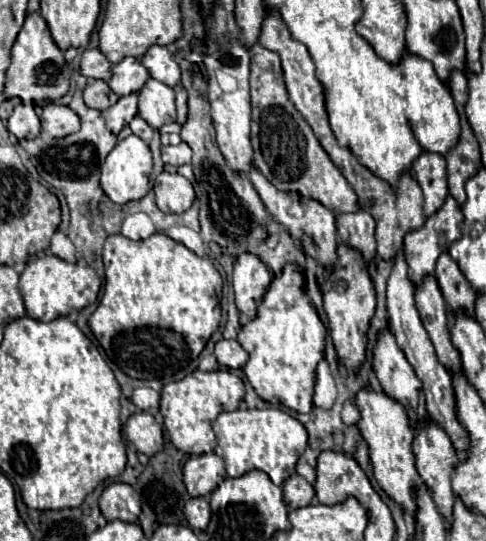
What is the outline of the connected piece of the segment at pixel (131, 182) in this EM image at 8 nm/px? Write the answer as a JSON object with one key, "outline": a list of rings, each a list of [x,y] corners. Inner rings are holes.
{"outline":[[[135,134],[117,142],[117,146],[109,152],[103,168],[101,168],[101,188],[115,204],[127,204],[131,200],[139,200],[149,192],[149,174],[153,170],[151,150],[149,146]]]}

